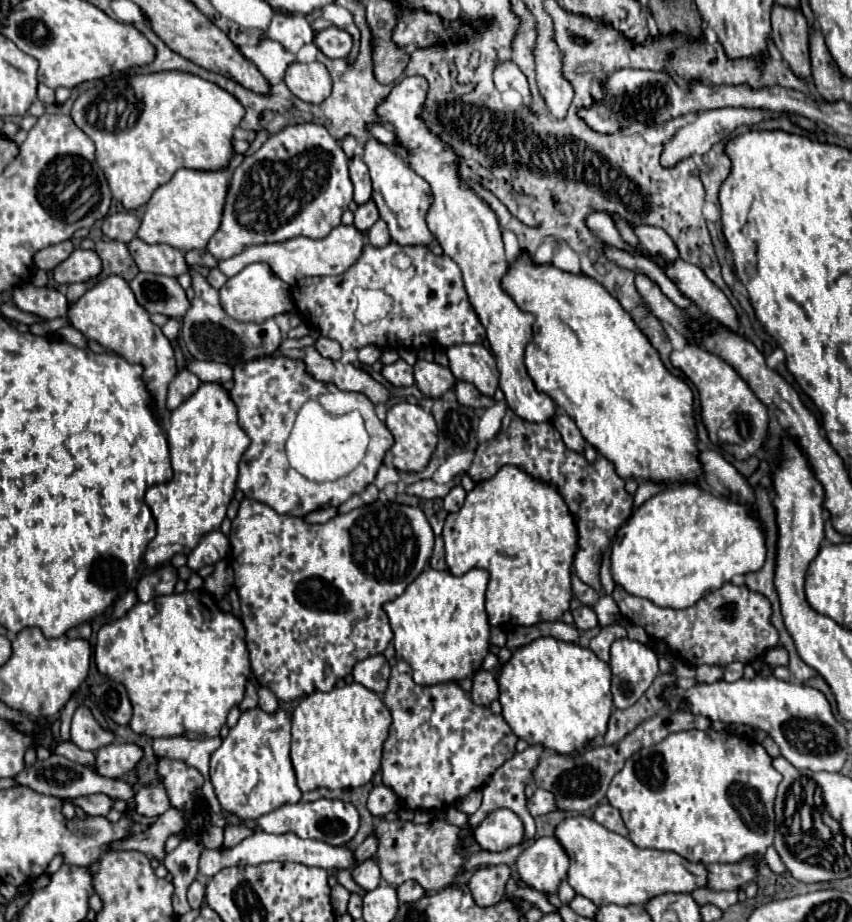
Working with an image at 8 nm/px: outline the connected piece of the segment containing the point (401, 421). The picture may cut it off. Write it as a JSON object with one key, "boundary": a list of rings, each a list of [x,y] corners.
{"boundary":[[[400,402],[400,404],[394,404],[388,410],[386,426],[394,436],[394,446],[386,452],[384,464],[392,466],[392,468],[396,468],[400,472],[420,472],[420,470],[424,470],[428,466],[428,462],[430,462],[430,458],[434,454],[436,442],[438,442],[438,428],[436,428],[434,416],[430,412],[426,412],[418,404]]]}

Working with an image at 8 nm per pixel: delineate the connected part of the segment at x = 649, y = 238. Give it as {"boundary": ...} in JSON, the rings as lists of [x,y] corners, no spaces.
{"boundary":[[[640,224],[634,226],[634,234],[638,236],[640,246],[646,246],[646,250],[654,250],[654,254],[666,254],[666,258],[678,258],[672,238],[662,228]]]}

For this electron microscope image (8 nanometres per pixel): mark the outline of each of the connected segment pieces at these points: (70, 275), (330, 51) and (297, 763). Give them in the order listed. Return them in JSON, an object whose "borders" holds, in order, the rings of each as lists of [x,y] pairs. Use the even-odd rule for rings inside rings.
{"borders":[[[[76,248],[64,262],[60,262],[52,274],[54,280],[62,286],[74,282],[88,282],[102,272],[102,260],[94,250],[80,250]]],[[[336,26],[318,32],[314,42],[328,58],[346,58],[352,50],[352,36]]],[[[358,682],[334,688],[330,692],[314,692],[302,698],[302,702],[296,706],[292,714],[292,764],[296,770],[300,790],[302,792],[310,792],[316,788],[338,790],[368,784],[380,768],[382,744],[388,738],[390,724],[392,716],[390,710],[384,706],[382,698]]]]}

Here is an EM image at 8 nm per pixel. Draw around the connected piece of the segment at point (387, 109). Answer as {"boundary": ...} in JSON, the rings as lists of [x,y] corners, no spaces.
{"boundary":[[[408,76],[394,84],[392,92],[376,106],[376,114],[380,118],[380,124],[384,126],[390,124],[394,128],[396,144],[408,150],[406,156],[408,166],[430,184],[432,204],[426,214],[426,224],[434,240],[442,246],[444,254],[450,256],[462,270],[468,300],[474,306],[482,326],[486,328],[488,342],[500,372],[500,390],[504,392],[508,406],[528,422],[548,422],[556,414],[556,404],[546,394],[536,390],[522,358],[526,342],[530,342],[530,326],[534,318],[518,310],[518,306],[514,306],[514,302],[510,302],[510,298],[502,294],[502,286],[498,286],[498,278],[506,274],[506,256],[498,218],[494,210],[472,188],[462,186],[462,178],[458,172],[462,158],[454,152],[454,148],[448,142],[432,134],[430,128],[426,126],[422,118],[426,94],[428,94],[426,78]]]}

